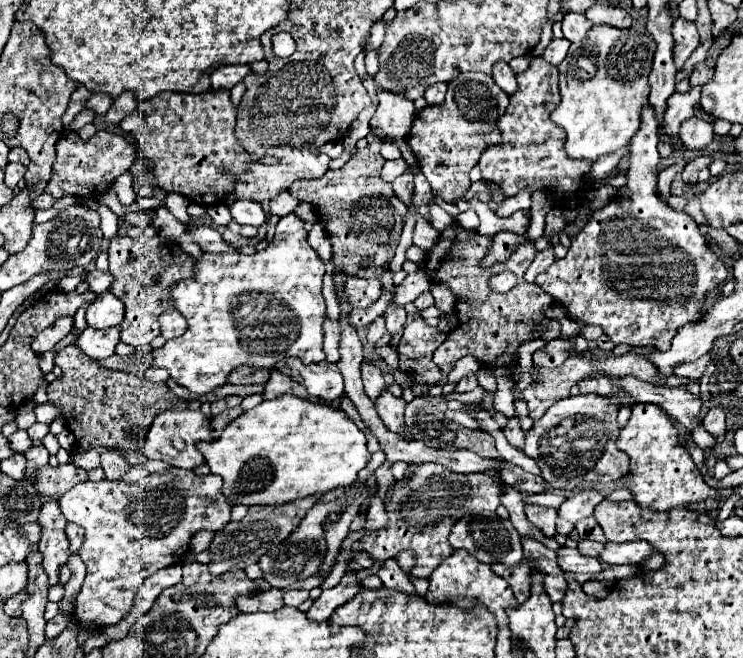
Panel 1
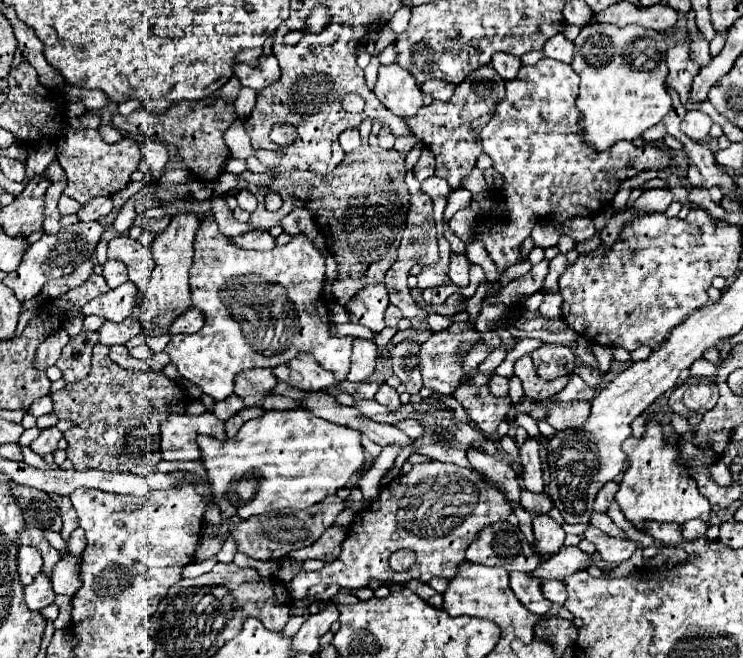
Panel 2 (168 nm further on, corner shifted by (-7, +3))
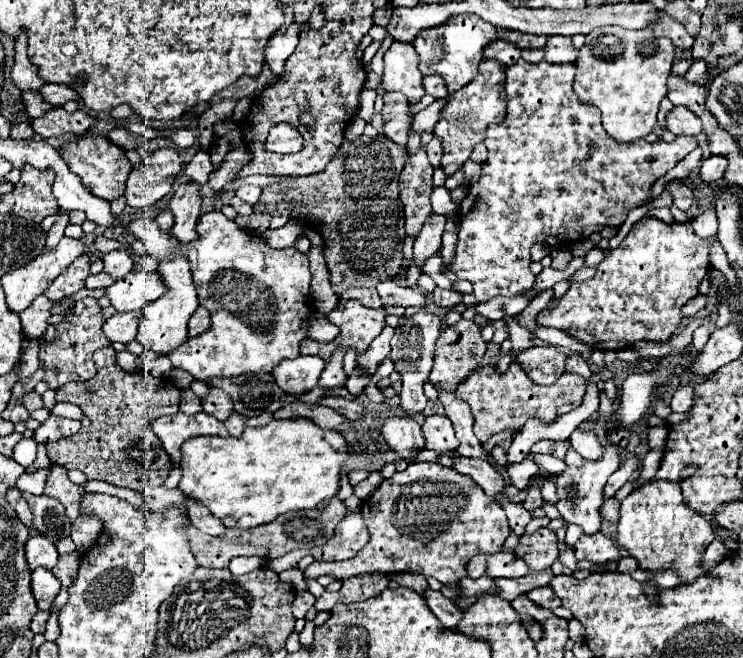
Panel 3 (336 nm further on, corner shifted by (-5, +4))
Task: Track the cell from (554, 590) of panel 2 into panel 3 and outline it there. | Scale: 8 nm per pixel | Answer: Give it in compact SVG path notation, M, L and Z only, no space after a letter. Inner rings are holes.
M542 586L542 588L530 590L530 598L532 598L532 602L536 602L538 606L548 608L548 610L556 610L558 606L562 606L560 598L552 592L550 586Z

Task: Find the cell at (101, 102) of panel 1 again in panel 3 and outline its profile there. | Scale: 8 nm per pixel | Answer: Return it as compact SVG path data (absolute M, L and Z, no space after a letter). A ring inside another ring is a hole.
M44 84L44 88L40 88L40 94L44 96L46 102L54 106L64 106L68 100L80 100L80 96L74 90L58 84Z

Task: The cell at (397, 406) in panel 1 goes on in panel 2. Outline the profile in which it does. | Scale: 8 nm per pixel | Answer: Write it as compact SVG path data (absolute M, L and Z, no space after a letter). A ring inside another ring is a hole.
M406 419L406 421L400 421L396 423L398 429L402 429L404 433L408 433L412 439L418 439L424 435L424 429L420 427L420 421L418 419Z

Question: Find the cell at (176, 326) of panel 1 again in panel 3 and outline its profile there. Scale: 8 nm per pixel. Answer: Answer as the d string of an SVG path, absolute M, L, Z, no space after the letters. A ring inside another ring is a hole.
M198 306L198 310L192 314L188 322L188 334L198 336L210 328L210 312L204 306Z

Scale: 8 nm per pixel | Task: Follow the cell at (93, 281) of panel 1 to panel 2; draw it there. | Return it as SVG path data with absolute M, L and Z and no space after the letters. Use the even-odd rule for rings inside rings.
M106 261L104 265L104 273L102 273L102 277L106 279L106 283L108 283L108 287L118 287L118 285L122 285L122 283L126 283L128 281L128 269L126 269L126 265L124 263L118 263L118 261Z

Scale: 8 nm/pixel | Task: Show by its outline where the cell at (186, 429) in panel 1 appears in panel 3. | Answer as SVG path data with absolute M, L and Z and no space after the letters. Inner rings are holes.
M178 412L174 416L160 416L152 422L152 430L162 440L162 446L174 464L180 462L180 448L188 438L202 434L228 436L226 426L216 418L210 418L210 414L206 412L198 412L194 416L186 416L184 412Z

